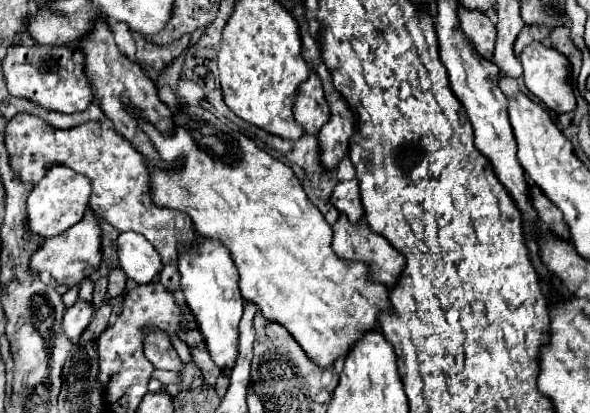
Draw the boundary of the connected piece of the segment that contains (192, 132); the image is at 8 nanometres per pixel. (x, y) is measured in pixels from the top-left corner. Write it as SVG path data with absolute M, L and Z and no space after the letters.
M180 101L176 113L172 113L174 127L168 135L144 119L138 119L138 125L150 137L160 159L174 167L164 169L148 165L152 203L156 207L178 209L190 215L198 235L218 239L230 251L230 257L240 273L238 285L242 297L256 303L268 321L278 321L288 327L290 335L294 335L314 363L328 367L338 355L346 355L360 335L376 327L378 313L382 309L390 309L388 289L380 283L368 281L368 267L364 263L336 257L330 247L332 227L326 223L318 207L306 197L290 167L268 155L250 137L230 131L202 105Z

